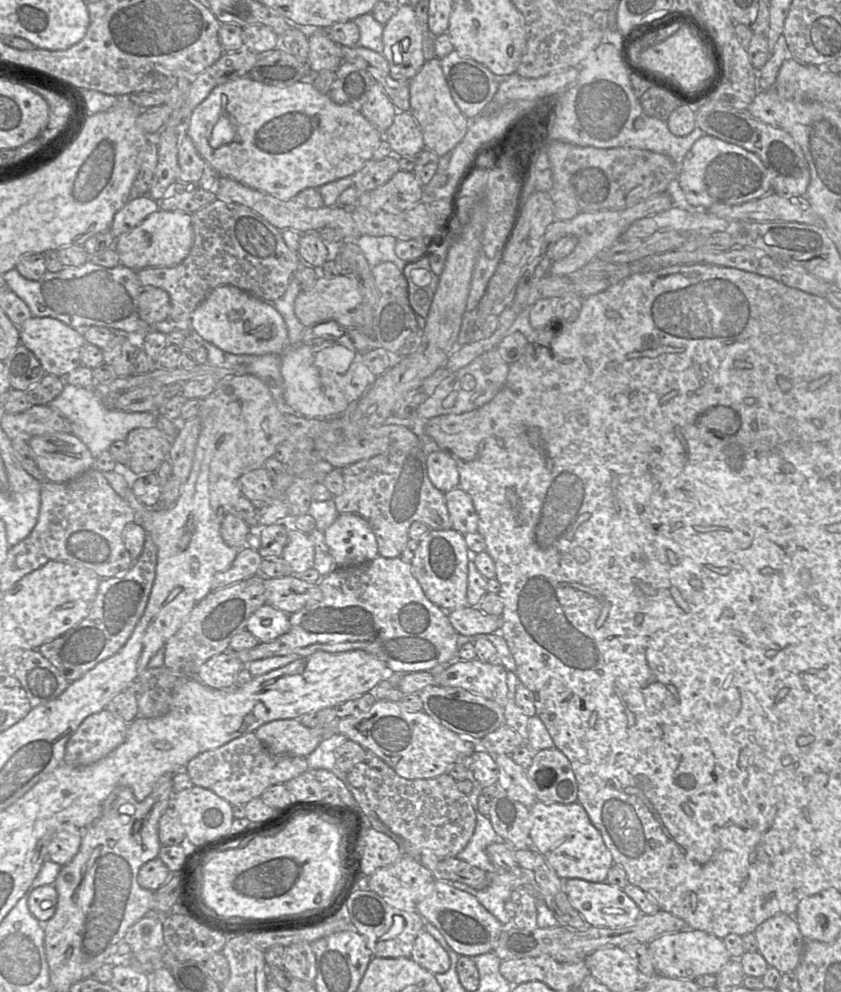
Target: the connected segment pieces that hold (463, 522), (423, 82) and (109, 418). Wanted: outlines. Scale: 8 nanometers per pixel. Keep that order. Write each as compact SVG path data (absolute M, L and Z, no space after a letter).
M460 487L444 493L451 520L451 528L462 535L478 530L478 515L471 497Z
M440 59L426 60L419 72L409 80L410 113L417 121L425 147L439 157L448 155L465 136L470 120L456 105L440 65Z
M65 384L62 392L47 405L69 422L71 434L84 443L94 458L103 451L108 451L115 441L124 441L133 429L156 427L159 418L156 413L124 412L108 408L93 389L69 384Z

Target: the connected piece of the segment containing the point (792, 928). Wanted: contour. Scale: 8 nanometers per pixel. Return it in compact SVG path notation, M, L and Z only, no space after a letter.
M776 914L753 932L759 952L781 974L793 972L800 962L806 939L793 916Z

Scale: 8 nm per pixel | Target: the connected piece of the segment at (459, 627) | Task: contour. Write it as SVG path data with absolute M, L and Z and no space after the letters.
M468 604L464 608L446 613L454 630L463 636L474 637L499 633L502 626L501 617L485 614L479 608Z

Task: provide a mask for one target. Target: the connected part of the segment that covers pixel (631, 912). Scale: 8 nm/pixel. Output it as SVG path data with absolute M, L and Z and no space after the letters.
M577 878L563 882L570 904L592 927L622 928L632 924L642 915L636 903L619 887L606 882L594 883Z

